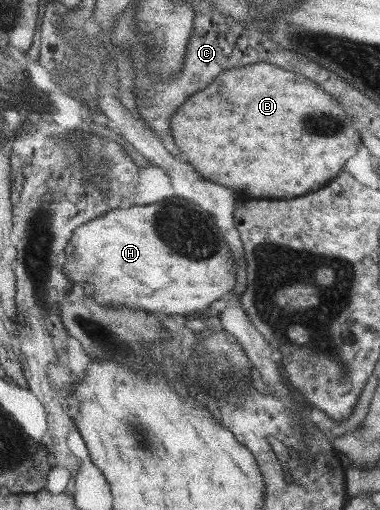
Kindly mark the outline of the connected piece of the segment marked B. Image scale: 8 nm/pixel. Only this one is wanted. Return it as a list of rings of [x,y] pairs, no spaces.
[[[258,62],[224,71],[206,89],[194,93],[171,117],[170,131],[176,147],[204,179],[252,199],[298,197],[326,185],[361,145],[358,126],[332,99],[306,77]]]

